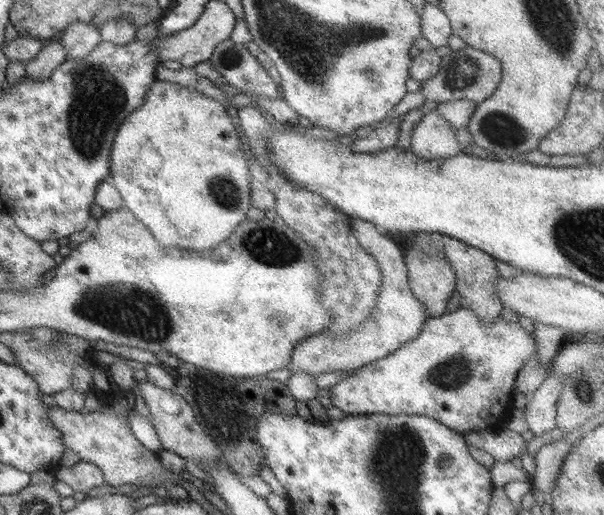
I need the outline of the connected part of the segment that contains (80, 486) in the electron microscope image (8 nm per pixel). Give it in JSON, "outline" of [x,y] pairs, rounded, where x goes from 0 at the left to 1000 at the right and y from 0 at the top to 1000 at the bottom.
{"outline":[[[134,895],[114,907],[98,903],[89,915],[89,926],[114,942],[124,957],[141,961],[152,950],[175,942],[172,922],[159,903]]]}

